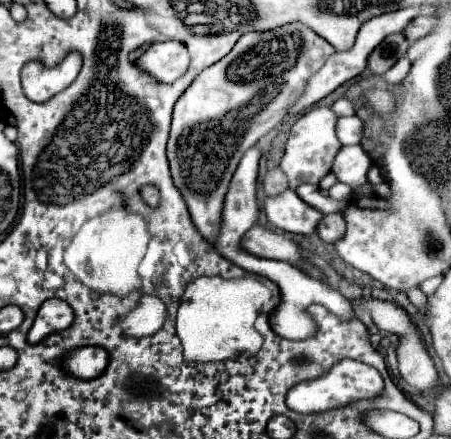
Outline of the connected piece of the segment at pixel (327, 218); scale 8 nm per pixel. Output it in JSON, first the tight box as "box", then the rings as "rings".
{"box":[317,214,345,242],"rings":[[[325,214],[321,224],[317,226],[317,234],[323,242],[335,242],[345,232],[345,220],[341,214]]]}

